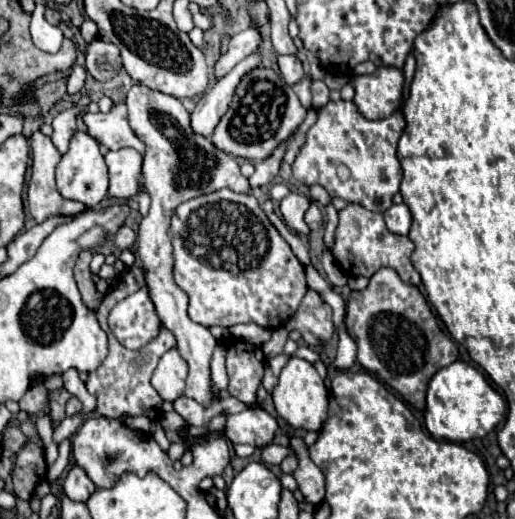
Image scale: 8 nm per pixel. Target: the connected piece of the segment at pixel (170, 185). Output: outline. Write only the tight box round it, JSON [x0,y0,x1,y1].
[127,85,249,407]

